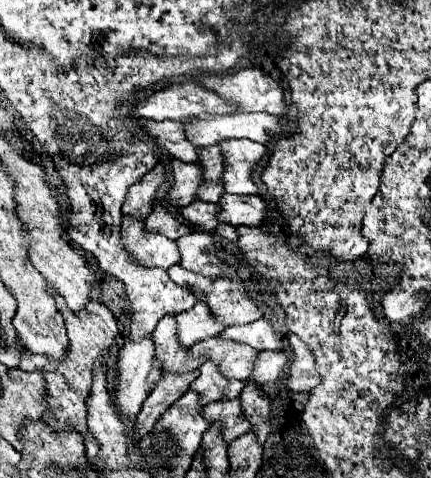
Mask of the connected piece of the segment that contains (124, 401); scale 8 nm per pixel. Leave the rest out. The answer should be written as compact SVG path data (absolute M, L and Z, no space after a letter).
M144 337L142 341L134 343L134 341L126 341L120 351L118 351L118 359L116 359L116 385L114 385L114 403L118 407L118 413L122 417L126 417L128 421L134 421L136 415L142 409L144 399L150 395L154 383L160 379L160 369L156 367L156 359L154 359L154 343L152 337Z

